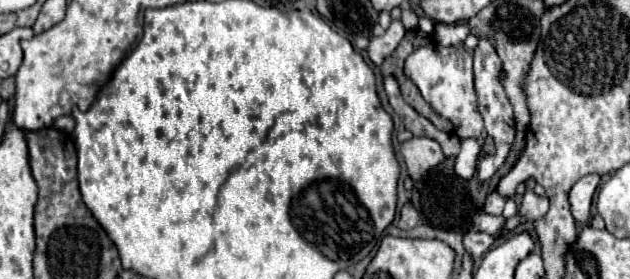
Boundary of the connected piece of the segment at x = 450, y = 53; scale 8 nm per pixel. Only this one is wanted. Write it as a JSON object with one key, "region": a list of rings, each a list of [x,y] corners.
{"region":[[[439,43],[419,47],[405,59],[405,75],[417,85],[433,111],[455,125],[455,135],[459,139],[477,139],[481,135],[483,119],[477,111],[477,97],[473,89],[473,55],[465,47],[443,47]]]}

